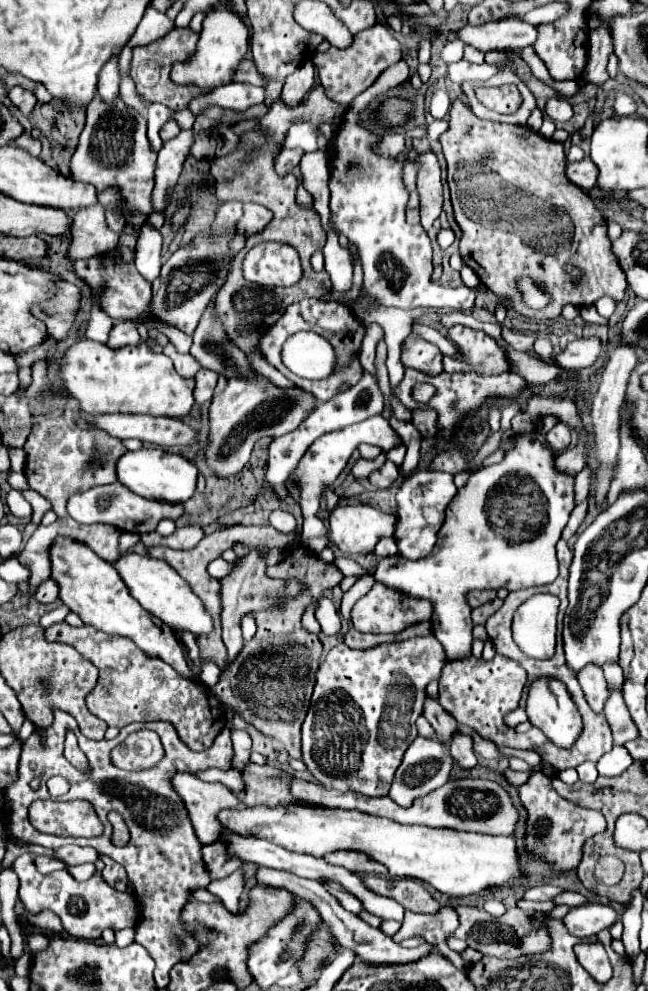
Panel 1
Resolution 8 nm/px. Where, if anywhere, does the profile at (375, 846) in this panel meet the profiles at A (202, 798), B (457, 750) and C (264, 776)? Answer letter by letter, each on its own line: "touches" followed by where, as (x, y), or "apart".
A: touches (223, 809)
B: apart
C: touches (274, 806)

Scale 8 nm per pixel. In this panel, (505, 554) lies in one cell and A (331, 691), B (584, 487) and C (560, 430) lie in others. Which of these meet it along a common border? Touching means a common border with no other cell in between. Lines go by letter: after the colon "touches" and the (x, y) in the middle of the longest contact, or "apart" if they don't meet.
A: touches (442, 646)
B: touches (574, 490)
C: touches (552, 448)

